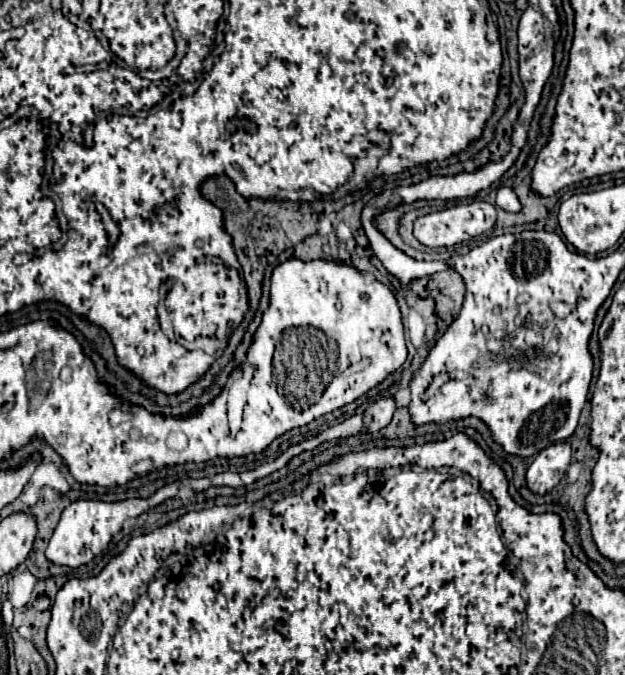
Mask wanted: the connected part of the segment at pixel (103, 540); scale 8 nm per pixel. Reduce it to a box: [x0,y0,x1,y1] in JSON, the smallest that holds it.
[46,481,180,567]

